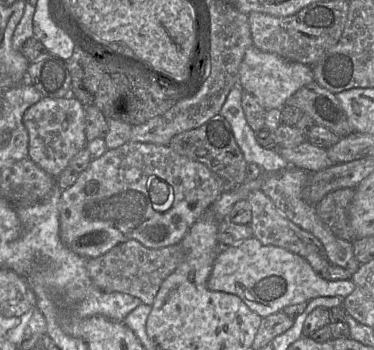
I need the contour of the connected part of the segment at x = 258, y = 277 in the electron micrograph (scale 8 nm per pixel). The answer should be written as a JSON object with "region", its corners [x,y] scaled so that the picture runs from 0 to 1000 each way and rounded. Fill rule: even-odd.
{"region":[[[671,674],[639,694],[594,703],[572,743],[553,823],[636,846],[695,906],[751,891],[762,877],[824,863],[845,849],[936,843],[949,814],[941,797],[872,800],[805,731],[754,706],[703,700]]]}

